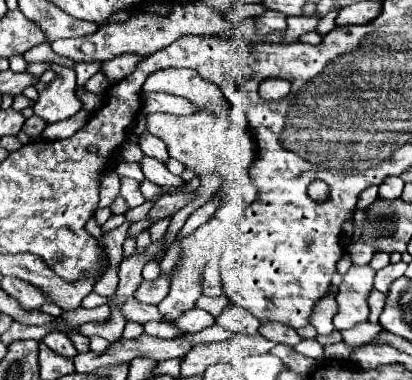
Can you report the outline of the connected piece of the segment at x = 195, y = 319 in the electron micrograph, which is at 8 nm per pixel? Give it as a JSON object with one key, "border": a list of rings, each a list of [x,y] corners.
{"border":[[[191,309],[187,313],[183,313],[181,317],[177,317],[173,321],[173,325],[179,329],[181,335],[191,335],[191,333],[199,333],[207,327],[211,327],[215,323],[215,317],[203,309]]]}

